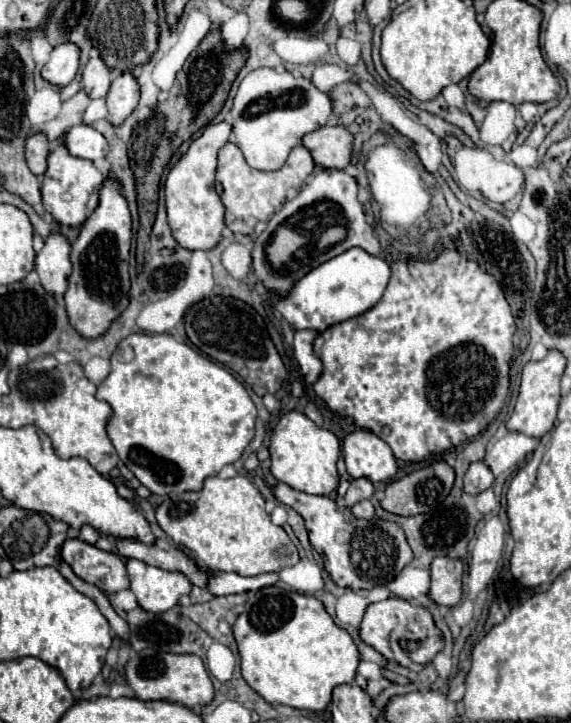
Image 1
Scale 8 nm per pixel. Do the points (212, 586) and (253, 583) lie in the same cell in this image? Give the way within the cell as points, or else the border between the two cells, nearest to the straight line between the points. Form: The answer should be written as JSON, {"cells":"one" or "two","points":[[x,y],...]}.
{"cells":"one","points":[[232,581]]}

